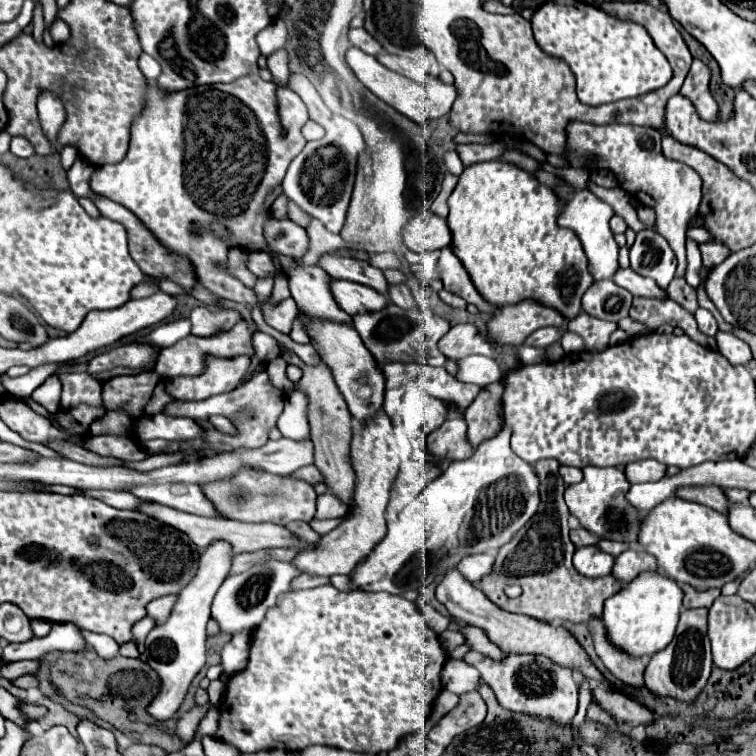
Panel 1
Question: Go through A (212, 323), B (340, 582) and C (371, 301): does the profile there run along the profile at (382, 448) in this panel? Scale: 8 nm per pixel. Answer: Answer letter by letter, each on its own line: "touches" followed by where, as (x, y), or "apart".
A: apart
B: touches (340, 573)
C: apart

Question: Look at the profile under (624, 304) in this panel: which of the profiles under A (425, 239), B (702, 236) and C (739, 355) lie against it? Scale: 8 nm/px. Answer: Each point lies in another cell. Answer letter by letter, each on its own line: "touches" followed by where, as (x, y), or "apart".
A: apart
B: apart
C: apart

